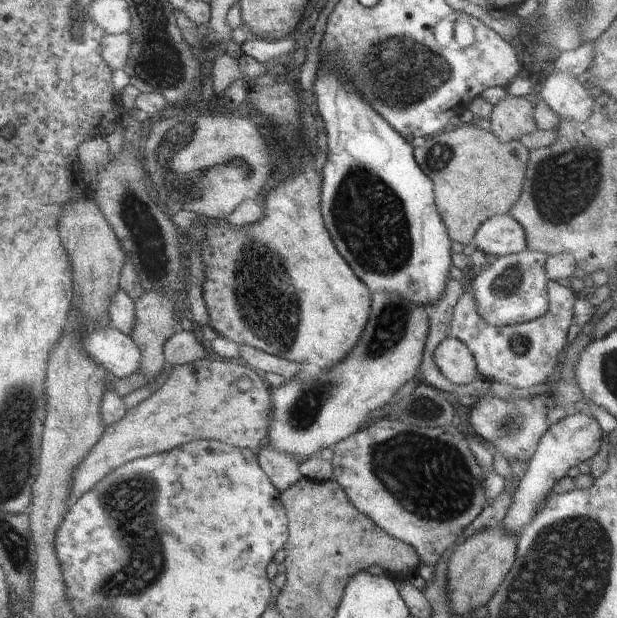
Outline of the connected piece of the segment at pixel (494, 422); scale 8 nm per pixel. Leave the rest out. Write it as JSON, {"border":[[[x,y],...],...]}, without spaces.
{"border":[[[484,394],[478,404],[470,409],[470,424],[477,437],[488,442],[493,449],[498,450],[507,461],[518,460],[520,472],[527,468],[532,459],[540,438],[550,427],[548,424],[547,397],[531,396],[516,400],[514,398],[498,398],[494,394]]]}

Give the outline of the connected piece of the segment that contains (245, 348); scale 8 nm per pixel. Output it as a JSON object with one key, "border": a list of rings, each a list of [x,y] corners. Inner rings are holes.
{"border":[[[239,345],[238,350],[240,350],[240,358],[243,358],[246,364],[255,371],[272,372],[284,377],[285,380],[290,379],[292,374],[305,367],[303,364],[282,360],[278,356],[267,354],[249,345]]]}

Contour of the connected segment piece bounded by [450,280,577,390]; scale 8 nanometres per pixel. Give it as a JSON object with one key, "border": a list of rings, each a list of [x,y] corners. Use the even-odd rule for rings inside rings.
{"border":[[[547,282],[549,308],[544,316],[531,323],[520,325],[495,326],[486,324],[478,312],[472,286],[463,289],[458,298],[452,318],[450,318],[450,335],[460,340],[474,356],[476,372],[484,380],[502,382],[514,388],[524,390],[540,385],[559,373],[558,360],[563,355],[569,328],[574,317],[576,294],[568,283]]]}

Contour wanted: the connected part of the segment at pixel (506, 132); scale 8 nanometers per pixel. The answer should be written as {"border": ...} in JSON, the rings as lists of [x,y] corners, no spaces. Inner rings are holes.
{"border":[[[506,94],[504,100],[494,105],[490,131],[500,142],[519,140],[520,136],[534,132],[537,130],[534,105],[533,97]]]}

